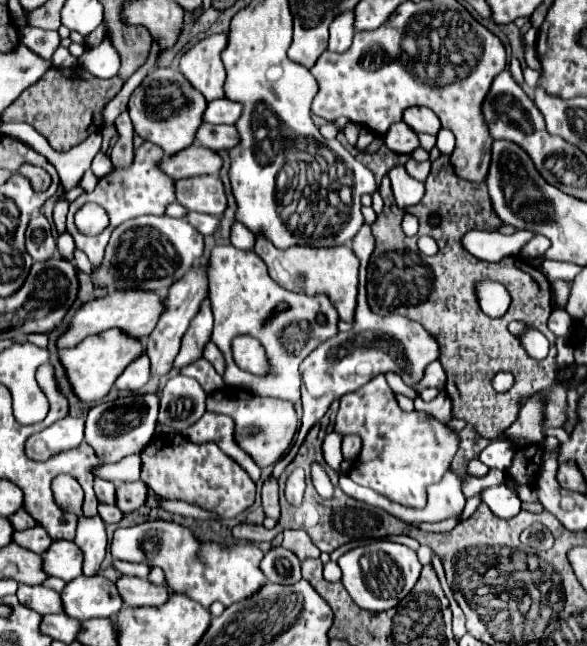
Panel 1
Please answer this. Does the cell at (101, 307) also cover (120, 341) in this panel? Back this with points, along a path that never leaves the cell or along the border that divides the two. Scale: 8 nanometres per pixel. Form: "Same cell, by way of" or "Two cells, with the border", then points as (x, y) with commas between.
Two cells, with the border (59, 349), (73, 348), (88, 336), (101, 334), (112, 328), (119, 328), (135, 336), (135, 339), (144, 340)

